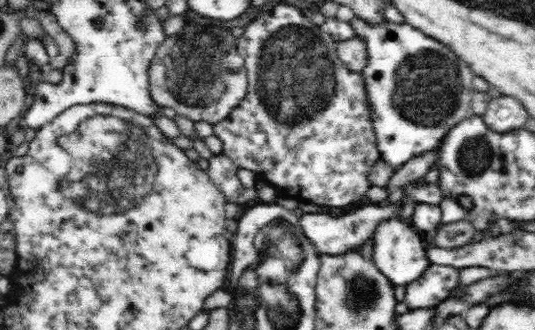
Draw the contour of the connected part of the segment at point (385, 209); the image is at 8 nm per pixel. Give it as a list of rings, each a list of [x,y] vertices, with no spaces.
[[[403,201],[367,205],[338,218],[329,216],[329,214],[304,213],[300,217],[300,225],[304,235],[313,243],[319,254],[325,253],[338,256],[339,254],[350,253],[351,249],[363,248],[367,240],[372,238],[377,224],[387,218],[400,217],[403,205]]]

